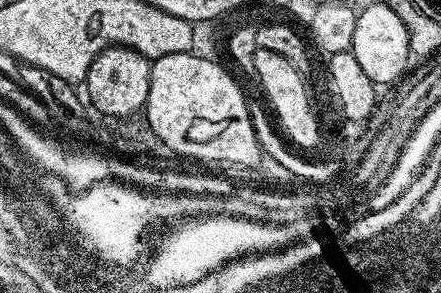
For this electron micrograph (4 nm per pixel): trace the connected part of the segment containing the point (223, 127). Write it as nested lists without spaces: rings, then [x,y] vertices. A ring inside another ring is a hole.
[[[189,52],[160,56],[151,65],[149,98],[145,109],[145,118],[157,138],[169,146],[176,157],[188,156],[200,165],[206,161],[232,161],[235,164],[256,167],[260,161],[259,136],[255,133],[255,124],[251,121],[251,112],[247,109],[247,100],[239,89],[239,84],[219,65],[218,59],[197,58]]]

